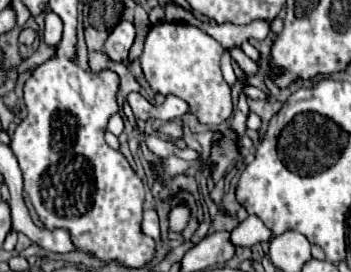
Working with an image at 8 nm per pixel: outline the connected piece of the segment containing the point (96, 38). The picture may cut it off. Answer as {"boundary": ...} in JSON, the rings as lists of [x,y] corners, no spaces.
{"boundary":[[[89,23],[89,29],[85,29],[85,41],[87,41],[89,51],[99,51],[105,39],[107,39],[107,29],[97,29],[95,25]]]}

